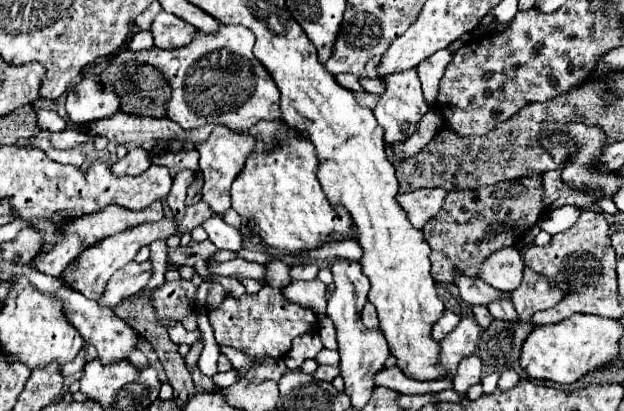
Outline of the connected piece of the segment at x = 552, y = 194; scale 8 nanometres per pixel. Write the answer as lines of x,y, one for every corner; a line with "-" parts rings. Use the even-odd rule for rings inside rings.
560,169
547,170
541,174
541,178
543,178
543,190
545,190
541,202
547,210
555,210
565,204
585,210
595,202
595,196
574,191
566,185
561,177

